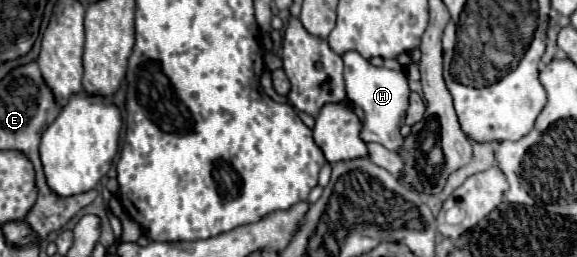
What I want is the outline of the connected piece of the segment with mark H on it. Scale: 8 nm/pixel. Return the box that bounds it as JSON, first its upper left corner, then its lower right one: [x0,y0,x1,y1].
[344,52,408,152]

